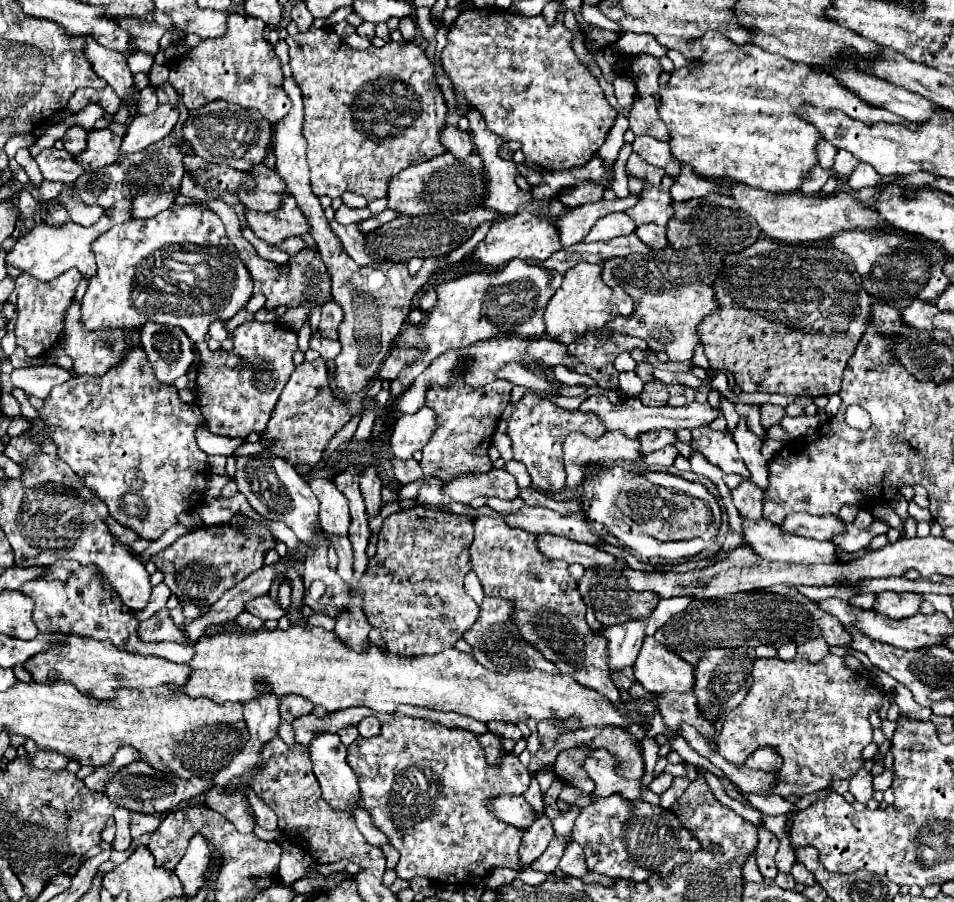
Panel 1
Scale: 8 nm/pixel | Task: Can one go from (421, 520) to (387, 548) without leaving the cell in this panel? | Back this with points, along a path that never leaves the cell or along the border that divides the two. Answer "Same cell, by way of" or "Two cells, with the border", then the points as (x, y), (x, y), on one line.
Same cell, by way of (401, 533)

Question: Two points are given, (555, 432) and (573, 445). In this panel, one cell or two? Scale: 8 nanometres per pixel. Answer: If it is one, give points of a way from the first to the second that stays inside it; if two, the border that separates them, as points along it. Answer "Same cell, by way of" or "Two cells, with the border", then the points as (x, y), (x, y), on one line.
Two cells, with the border (564, 492), (567, 474), (565, 474), (563, 465), (563, 443), (566, 436), (571, 432), (578, 431), (590, 439), (600, 439), (605, 434), (605, 431)

